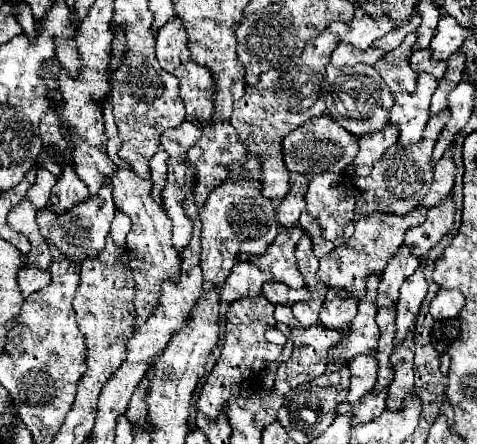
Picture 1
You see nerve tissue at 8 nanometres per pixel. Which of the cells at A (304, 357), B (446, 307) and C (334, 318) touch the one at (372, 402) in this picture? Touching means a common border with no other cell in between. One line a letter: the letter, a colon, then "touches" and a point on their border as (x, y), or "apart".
A: apart
B: apart
C: apart

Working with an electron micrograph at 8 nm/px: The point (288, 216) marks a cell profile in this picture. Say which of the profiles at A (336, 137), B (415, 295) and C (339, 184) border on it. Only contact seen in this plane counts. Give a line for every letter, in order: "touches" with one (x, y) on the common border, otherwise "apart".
A: touches (300, 173)
B: apart
C: touches (303, 194)

